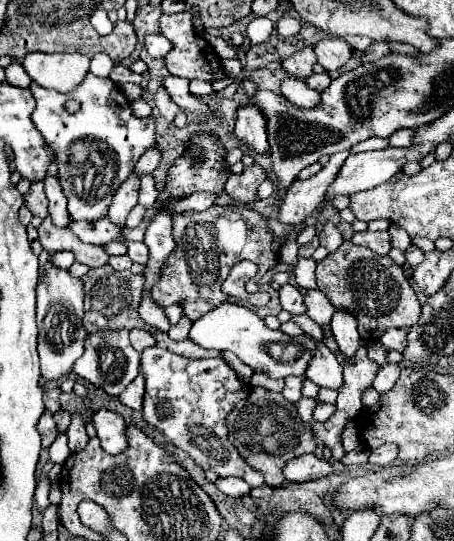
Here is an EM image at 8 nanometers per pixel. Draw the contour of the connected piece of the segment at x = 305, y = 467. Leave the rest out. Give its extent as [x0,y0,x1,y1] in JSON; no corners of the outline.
[285,454,333,482]

